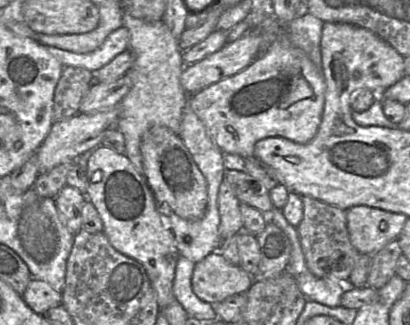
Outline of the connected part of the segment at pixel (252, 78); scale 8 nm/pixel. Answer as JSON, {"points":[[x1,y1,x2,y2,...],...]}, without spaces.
{"points":[[283,30,270,47,243,71,189,95,189,106,204,124,213,142,223,153,242,158,254,156,254,145,268,137,282,137,297,144,307,144,316,136,325,103,323,74,304,51,290,41]]}

